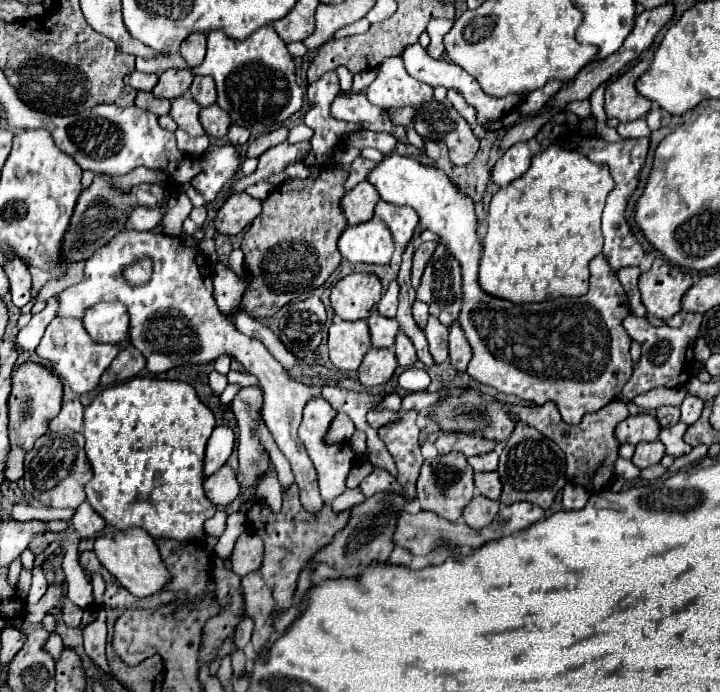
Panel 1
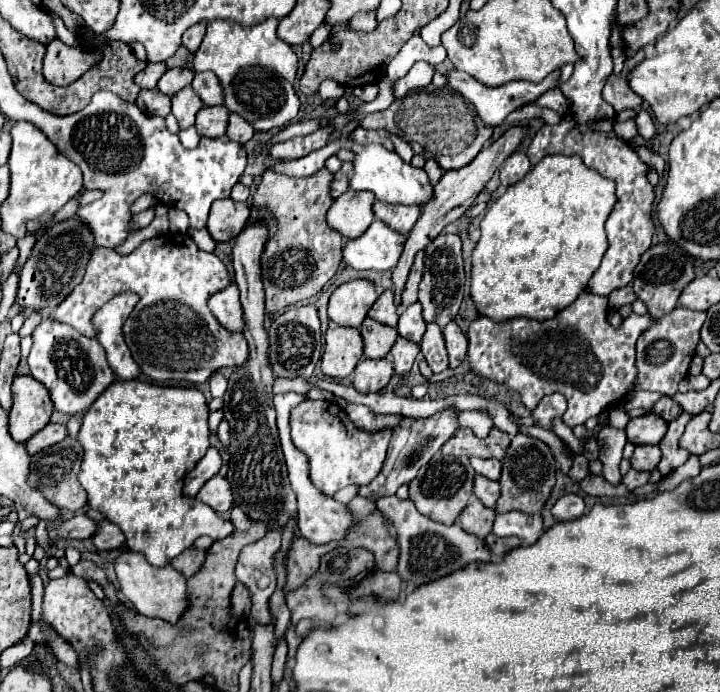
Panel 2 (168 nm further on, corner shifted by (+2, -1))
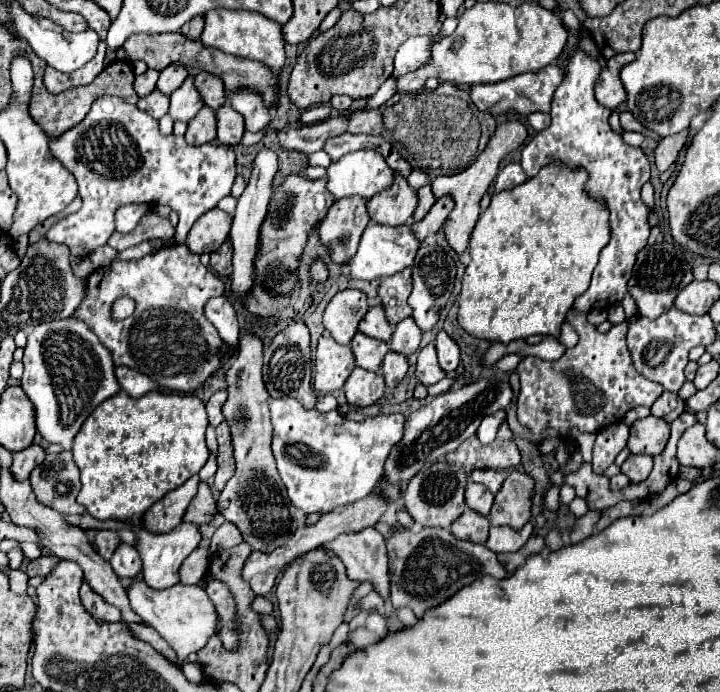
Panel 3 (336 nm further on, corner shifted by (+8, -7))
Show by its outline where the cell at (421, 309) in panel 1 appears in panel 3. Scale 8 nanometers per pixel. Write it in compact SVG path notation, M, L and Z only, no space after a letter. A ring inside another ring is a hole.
M405 318L397 324L393 338L389 342L389 350L409 358L419 348L419 342L421 342L421 330L417 328L413 318Z

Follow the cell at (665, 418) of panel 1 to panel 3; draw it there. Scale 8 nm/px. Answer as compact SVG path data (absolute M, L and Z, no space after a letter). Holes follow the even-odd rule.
M663 392L663 396L657 398L655 404L651 406L651 414L663 418L665 422L673 422L675 418L681 416L683 410L685 410L685 402L675 392Z

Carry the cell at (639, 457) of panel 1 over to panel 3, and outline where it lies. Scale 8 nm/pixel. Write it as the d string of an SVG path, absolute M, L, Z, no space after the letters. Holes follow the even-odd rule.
M631 454L631 456L623 462L621 472L623 472L633 484L639 484L639 482L647 480L651 468L653 468L653 458L651 458L651 456L635 456L635 454Z

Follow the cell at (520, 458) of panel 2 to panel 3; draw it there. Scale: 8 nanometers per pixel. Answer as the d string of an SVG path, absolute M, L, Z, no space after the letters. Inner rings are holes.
M511 472L495 496L495 504L489 514L491 526L521 530L531 516L531 490L533 478L529 474Z

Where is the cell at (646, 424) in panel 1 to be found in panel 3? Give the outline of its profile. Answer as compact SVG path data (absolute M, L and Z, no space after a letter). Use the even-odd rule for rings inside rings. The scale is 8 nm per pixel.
M647 416L631 426L631 436L627 446L631 454L655 456L665 448L667 440L669 440L669 424L661 418Z

